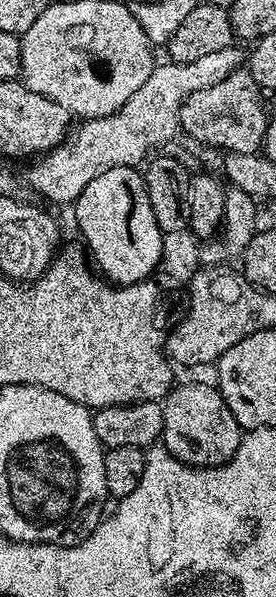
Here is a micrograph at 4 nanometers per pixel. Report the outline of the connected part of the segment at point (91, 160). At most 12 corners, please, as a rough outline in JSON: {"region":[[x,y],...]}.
{"region":[[238,46],[154,67],[108,116],[82,120],[27,182],[70,206],[104,170],[179,135],[196,90],[239,71]]}

